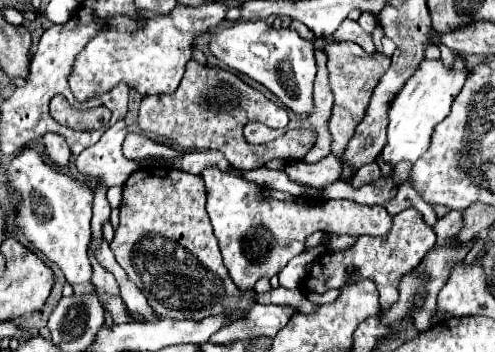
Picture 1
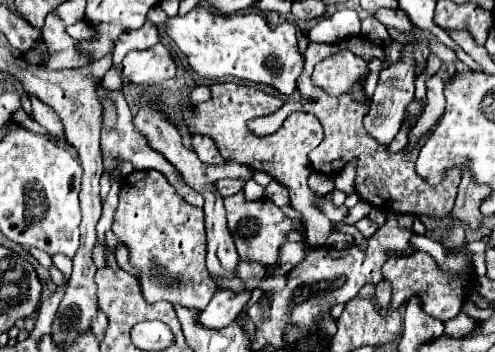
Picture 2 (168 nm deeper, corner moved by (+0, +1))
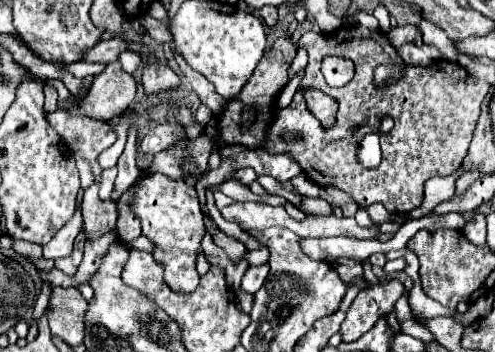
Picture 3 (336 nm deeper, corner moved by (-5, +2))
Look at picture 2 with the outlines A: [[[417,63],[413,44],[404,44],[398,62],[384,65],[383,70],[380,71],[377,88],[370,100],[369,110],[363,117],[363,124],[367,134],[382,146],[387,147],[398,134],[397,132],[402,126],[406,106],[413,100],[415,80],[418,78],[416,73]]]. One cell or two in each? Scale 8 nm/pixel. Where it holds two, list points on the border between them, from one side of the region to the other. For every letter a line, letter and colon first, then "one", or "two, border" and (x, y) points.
A: one

